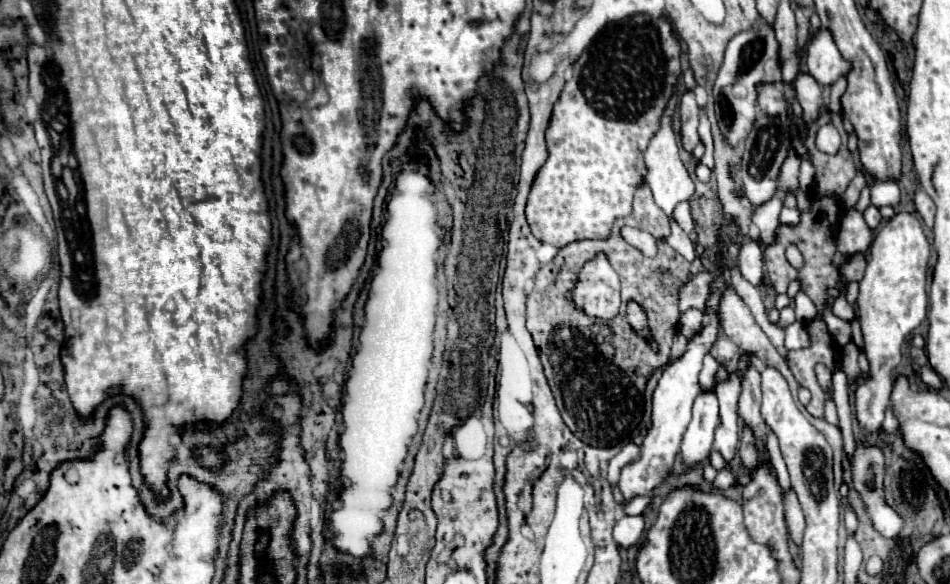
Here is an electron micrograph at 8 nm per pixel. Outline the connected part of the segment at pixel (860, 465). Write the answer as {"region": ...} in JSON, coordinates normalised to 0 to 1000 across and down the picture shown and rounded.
{"region":[[[901,753],[901,771],[899,771],[899,781],[897,781],[897,836],[905,846],[920,908],[926,911],[931,921],[941,921],[952,904],[952,890],[933,860],[933,849],[931,849],[931,812],[933,812],[931,771],[924,767],[924,764],[912,764],[909,757]]]}

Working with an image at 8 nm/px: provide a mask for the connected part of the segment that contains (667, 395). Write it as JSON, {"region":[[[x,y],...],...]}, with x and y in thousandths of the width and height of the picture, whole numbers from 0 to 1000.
{"region":[[[764,370],[762,384],[758,387],[758,432],[756,432],[756,466],[747,486],[747,500],[745,500],[745,514],[743,514],[743,531],[741,538],[745,541],[745,555],[739,558],[737,568],[733,568],[726,582],[724,592],[720,599],[720,606],[712,616],[705,616],[699,630],[699,640],[688,668],[688,685],[686,685],[686,733],[682,736],[678,757],[674,760],[674,784],[659,795],[655,801],[653,812],[653,842],[657,846],[657,853],[667,853],[667,849],[678,849],[684,846],[707,805],[709,784],[714,777],[716,767],[716,753],[720,747],[720,736],[726,723],[726,709],[728,709],[728,688],[731,682],[737,675],[737,634],[739,634],[739,616],[743,606],[747,606],[747,599],[752,596],[754,582],[756,582],[756,568],[760,562],[760,548],[758,548],[758,514],[762,507],[762,497],[766,490],[766,476],[764,476],[764,442],[762,432],[768,418],[777,418],[777,401],[779,401],[779,387],[775,387],[775,373]]]}

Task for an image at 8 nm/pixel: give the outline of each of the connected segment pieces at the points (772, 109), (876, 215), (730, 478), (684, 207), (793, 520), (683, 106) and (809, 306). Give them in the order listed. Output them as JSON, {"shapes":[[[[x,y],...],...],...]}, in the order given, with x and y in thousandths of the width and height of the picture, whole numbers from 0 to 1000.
{"shapes":[[[[800,144],[796,147],[796,154],[798,154],[798,182],[802,185],[802,192],[811,199],[823,199],[827,192],[829,182],[827,168],[817,144]]],[[[914,353],[914,356],[909,360],[909,377],[912,377],[912,384],[920,394],[920,390],[924,390],[924,387],[926,387],[928,370],[926,370],[926,363],[924,363],[924,356],[922,356],[922,353]]],[[[764,798],[764,801],[760,801],[760,805],[756,808],[756,815],[754,815],[754,822],[752,822],[752,832],[758,836],[758,839],[764,839],[764,836],[773,832],[775,825],[777,825],[775,805],[771,805],[768,798]]],[[[716,346],[716,349],[709,356],[707,370],[712,373],[712,384],[714,384],[722,401],[728,397],[731,380],[728,380],[728,370],[726,370],[726,349],[724,349],[724,346]]],[[[825,842],[825,870],[827,870],[827,897],[832,908],[832,918],[838,932],[842,932],[844,911],[846,911],[846,884],[836,842]]],[[[724,154],[718,164],[716,175],[716,202],[718,202],[718,243],[722,257],[731,257],[731,250],[737,243],[735,236],[735,195],[737,195],[737,182],[733,178],[731,158]]],[[[842,497],[836,510],[837,514],[837,539],[840,551],[853,551],[860,539],[860,529],[856,515]]]]}

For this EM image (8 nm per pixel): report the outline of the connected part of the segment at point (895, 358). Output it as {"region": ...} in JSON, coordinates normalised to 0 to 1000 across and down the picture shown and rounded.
{"region":[[[945,365],[922,401],[916,445],[905,483],[903,545],[909,572],[909,599],[916,620],[916,644],[901,664],[901,716],[912,740],[928,729],[931,705],[937,692],[937,637],[947,623],[949,592],[960,565],[975,545],[975,459],[979,418],[969,378],[959,365]]]}

